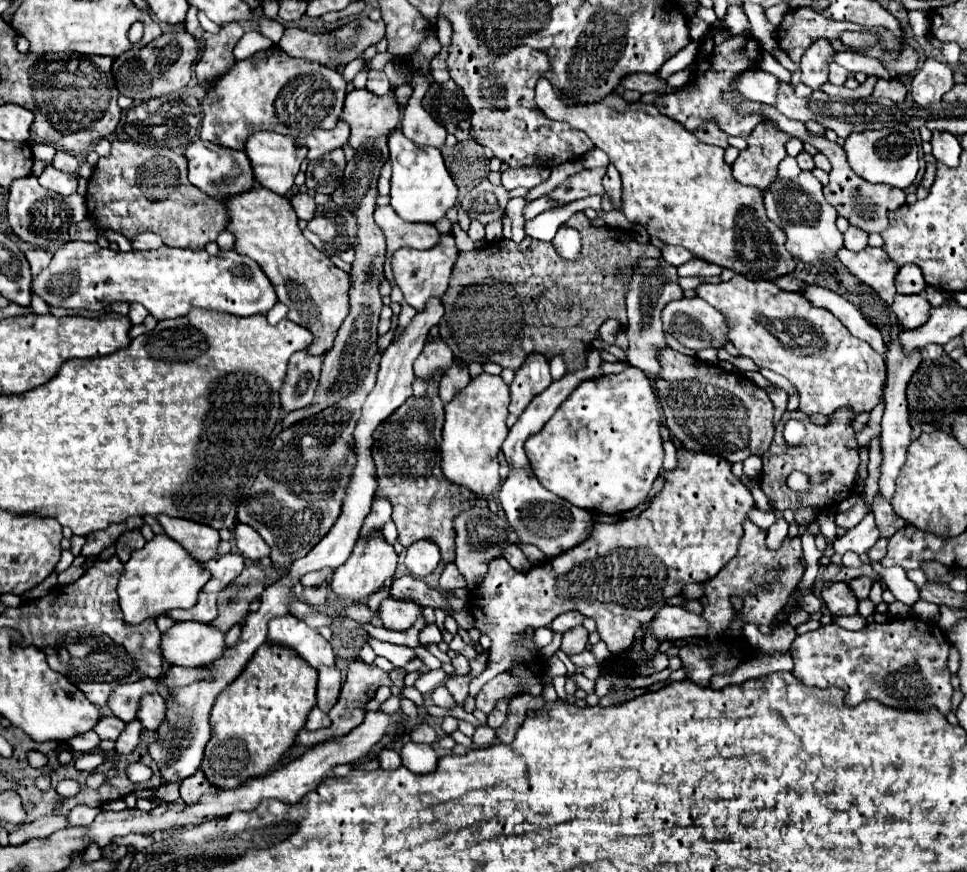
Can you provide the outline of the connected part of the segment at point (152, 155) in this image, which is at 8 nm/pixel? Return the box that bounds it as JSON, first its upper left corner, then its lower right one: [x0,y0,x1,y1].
[86,141,226,251]

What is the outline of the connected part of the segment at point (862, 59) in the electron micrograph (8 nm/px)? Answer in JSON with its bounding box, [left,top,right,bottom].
[834,51,898,79]

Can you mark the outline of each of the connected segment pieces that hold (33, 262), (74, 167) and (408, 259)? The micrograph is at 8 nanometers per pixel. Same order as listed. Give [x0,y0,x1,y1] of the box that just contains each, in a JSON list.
[[24,249,52,275],[52,149,80,173],[392,233,458,313]]

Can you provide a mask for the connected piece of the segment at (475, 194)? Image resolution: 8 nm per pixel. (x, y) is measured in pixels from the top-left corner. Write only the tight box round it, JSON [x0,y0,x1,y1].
[460,181,508,225]

